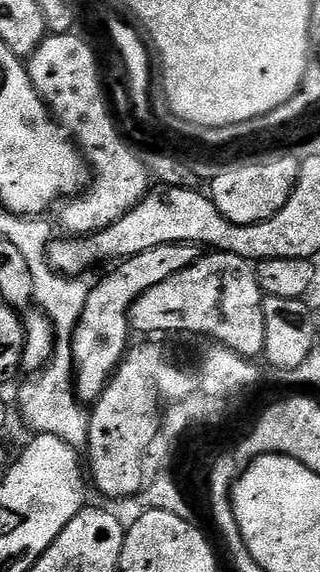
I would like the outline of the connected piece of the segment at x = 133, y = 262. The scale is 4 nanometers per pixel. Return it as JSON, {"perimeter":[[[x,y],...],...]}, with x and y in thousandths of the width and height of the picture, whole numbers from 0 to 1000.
{"perimeter":[[[600,425],[550,428],[488,428],[488,435],[463,435],[450,442],[425,442],[413,449],[378,455],[359,474],[344,474],[303,497],[284,500],[275,526],[263,533],[263,547],[231,577],[231,675],[238,689],[259,706],[303,705],[344,657],[369,647],[384,621],[409,598],[413,573],[406,542],[428,523],[475,498],[500,498],[500,491],[525,491],[550,477],[588,470],[616,453],[631,451],[634,434]]]}

